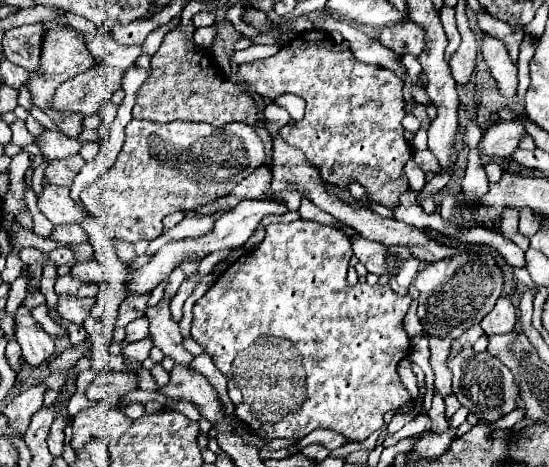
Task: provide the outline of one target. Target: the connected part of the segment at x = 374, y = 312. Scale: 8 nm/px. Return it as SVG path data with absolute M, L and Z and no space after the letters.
M291 221L291 223L279 223L279 225L269 225L265 229L265 239L263 243L247 257L241 257L239 261L235 261L215 283L213 287L195 303L193 307L193 321L191 321L191 337L203 347L205 353L209 353L213 357L213 363L217 369L221 369L221 373L229 379L231 377L231 357L235 357L235 353L239 353L239 349L247 349L247 345L251 345L251 341L255 341L255 337L283 337L283 341L291 341L291 345L295 345L295 349L299 349L299 357L303 357L303 369L307 369L307 397L303 397L303 409L295 409L295 413L291 413L291 417L287 417L287 421L283 421L283 425L255 425L257 435L263 437L285 437L285 439L303 439L305 435L309 435L315 429L331 429L341 433L349 443L361 443L365 441L373 431L377 431L383 425L383 415L391 409L397 409L401 405L405 405L411 395L405 389L405 385L401 383L399 375L397 375L397 363L409 355L409 335L403 329L403 317L409 309L411 297L401 297L397 295L391 287L381 287L381 285L349 285L347 283L347 265L349 265L349 255L353 255L351 251L351 241L347 235L343 235L341 231L337 231L335 227L327 227L327 225L319 225L313 221Z

